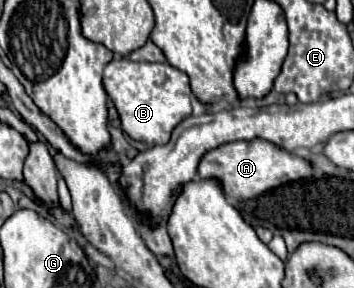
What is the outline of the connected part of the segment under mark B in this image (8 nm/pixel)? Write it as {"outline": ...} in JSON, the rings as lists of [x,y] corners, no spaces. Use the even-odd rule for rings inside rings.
{"outline":[[[115,57],[103,71],[103,87],[119,113],[121,129],[131,139],[147,145],[167,143],[179,121],[191,115],[189,77],[169,63],[147,63]]]}

